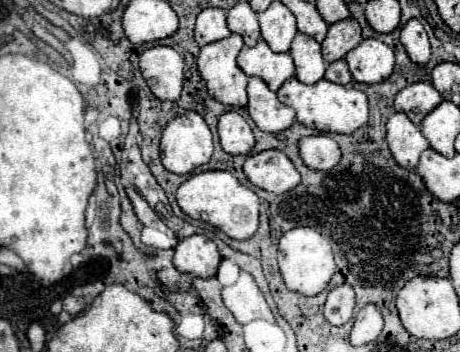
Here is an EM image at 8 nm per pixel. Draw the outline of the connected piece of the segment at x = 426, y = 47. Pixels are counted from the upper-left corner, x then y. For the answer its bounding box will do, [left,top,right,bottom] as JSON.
[400,20,430,64]

